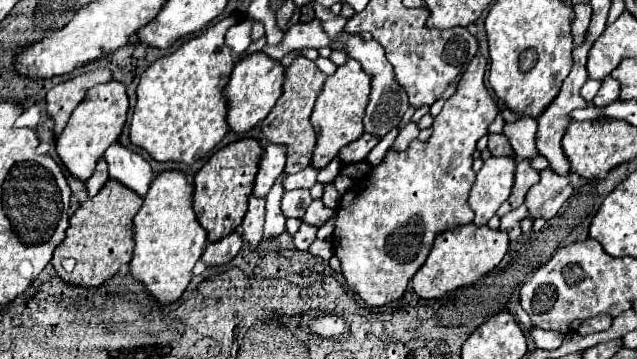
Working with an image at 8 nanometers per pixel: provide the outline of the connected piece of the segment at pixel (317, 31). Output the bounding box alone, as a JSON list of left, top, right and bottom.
[262,19,330,61]

